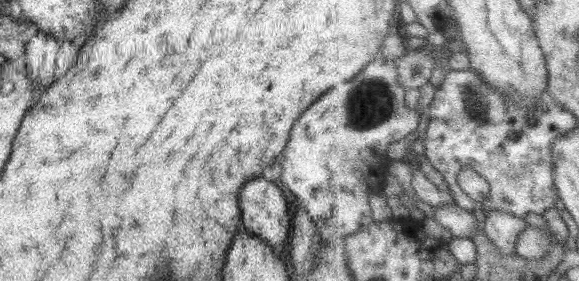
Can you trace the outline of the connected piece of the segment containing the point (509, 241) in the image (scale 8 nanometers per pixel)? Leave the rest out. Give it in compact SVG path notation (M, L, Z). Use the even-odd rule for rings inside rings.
M493 210L487 213L487 216L484 228L487 235L491 237L491 241L503 253L517 254L521 235L529 227L528 220L503 210Z

